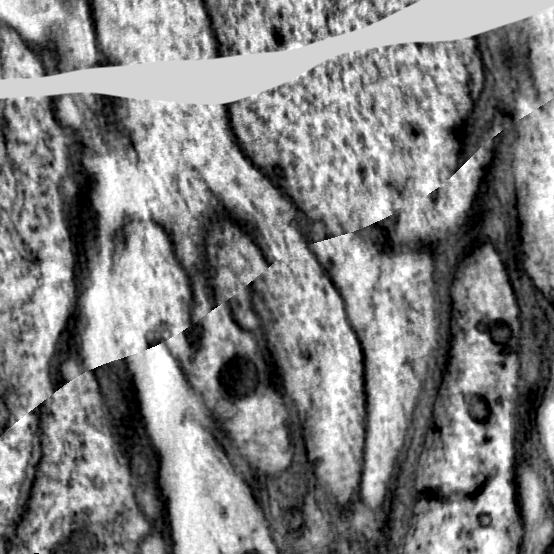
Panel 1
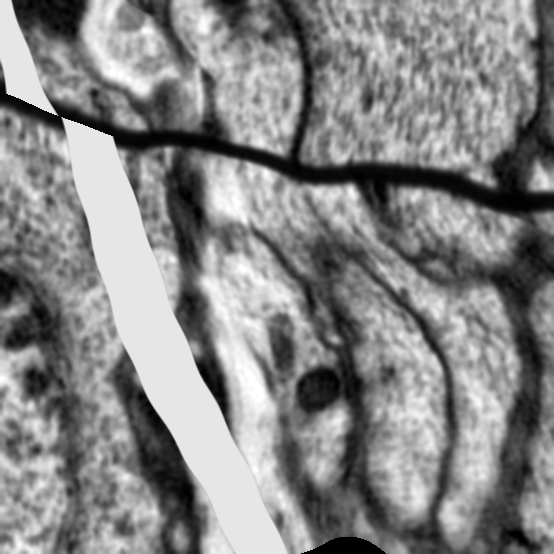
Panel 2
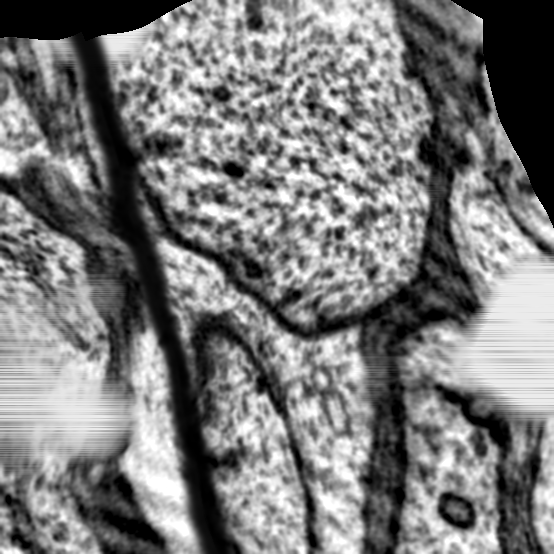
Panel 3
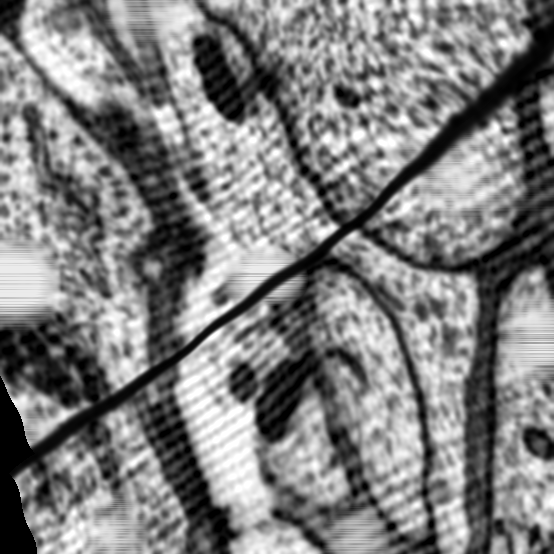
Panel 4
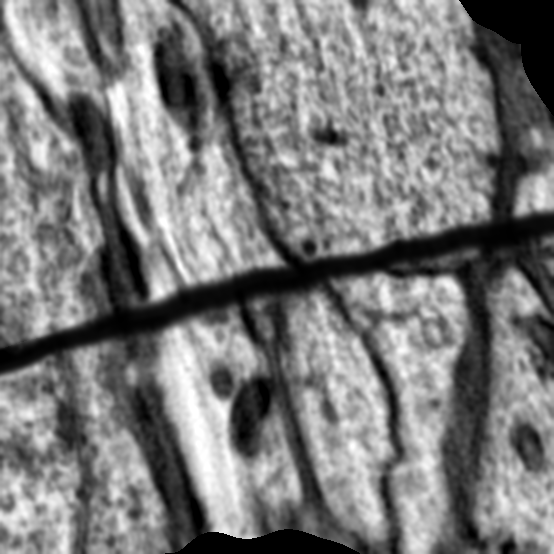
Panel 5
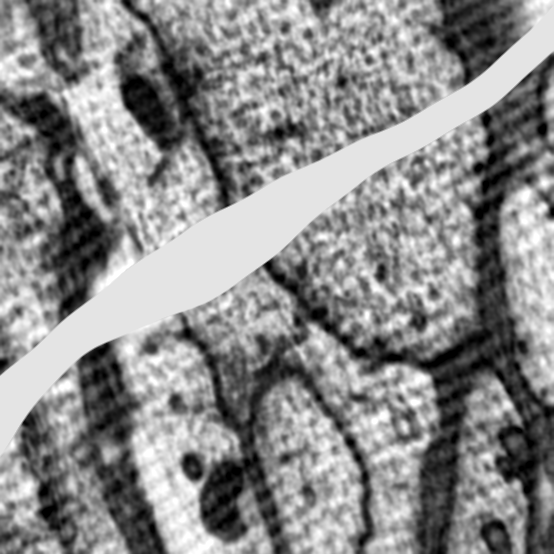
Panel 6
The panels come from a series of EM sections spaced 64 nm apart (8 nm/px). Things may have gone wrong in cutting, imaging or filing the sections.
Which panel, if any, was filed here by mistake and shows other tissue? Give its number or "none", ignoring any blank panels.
none

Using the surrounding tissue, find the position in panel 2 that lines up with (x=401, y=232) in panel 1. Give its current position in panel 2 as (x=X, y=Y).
(x=461, y=259)

